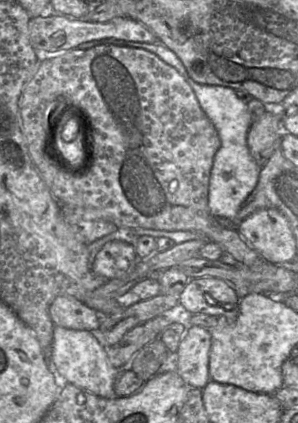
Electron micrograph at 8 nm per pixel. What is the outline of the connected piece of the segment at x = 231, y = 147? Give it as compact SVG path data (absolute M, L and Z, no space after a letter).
M105 38L85 42L76 49L87 50L99 45L115 45L131 48L140 48L154 53L165 63L172 66L192 88L200 107L215 127L220 147L216 152L210 173L208 189L208 207L212 215L228 219L236 219L236 215L250 193L258 183L262 167L255 161L249 152L247 135L251 127L251 116L247 104L240 100L236 90L219 85L203 85L195 82L187 73L185 66L177 55L169 48L158 43L143 43L125 41L115 38Z

